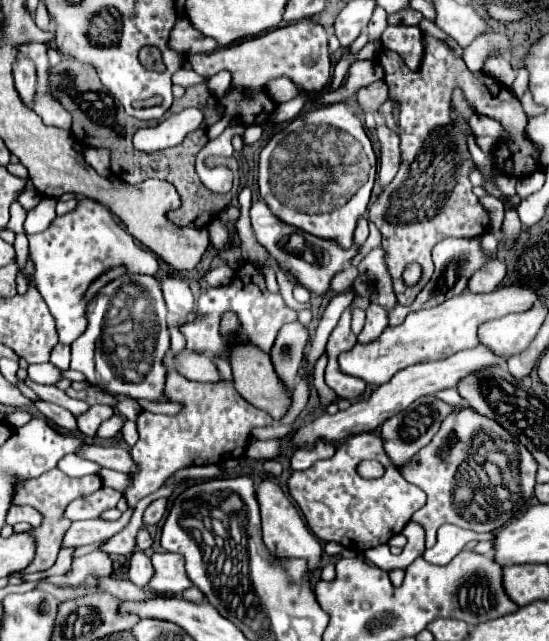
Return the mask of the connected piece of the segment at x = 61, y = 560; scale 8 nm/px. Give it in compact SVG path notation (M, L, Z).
M61 548L55 564L46 571L36 572L27 574L24 577L25 581L35 581L44 577L49 577L53 575L64 575L67 573L73 562L73 552L75 549Z

